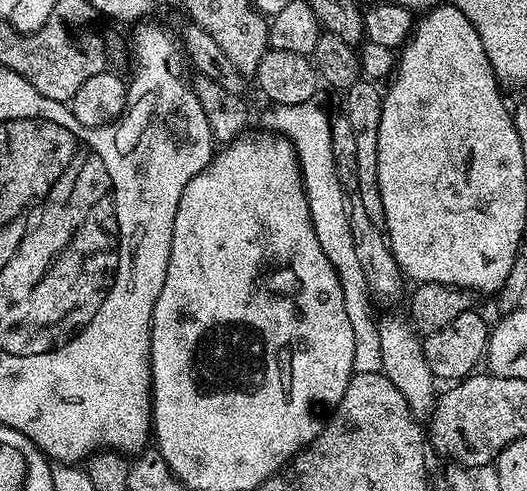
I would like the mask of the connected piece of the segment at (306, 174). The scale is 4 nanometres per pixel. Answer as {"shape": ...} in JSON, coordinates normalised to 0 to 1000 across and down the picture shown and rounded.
{"shape":[[[605,208],[567,210],[565,214],[524,214],[501,234],[503,261],[548,283],[569,330],[569,358],[577,371],[577,391],[588,418],[592,456],[609,495],[624,505],[643,495],[658,497],[666,483],[662,420],[651,381],[636,348],[632,297],[628,295],[628,251],[624,230],[605,218]]]}

